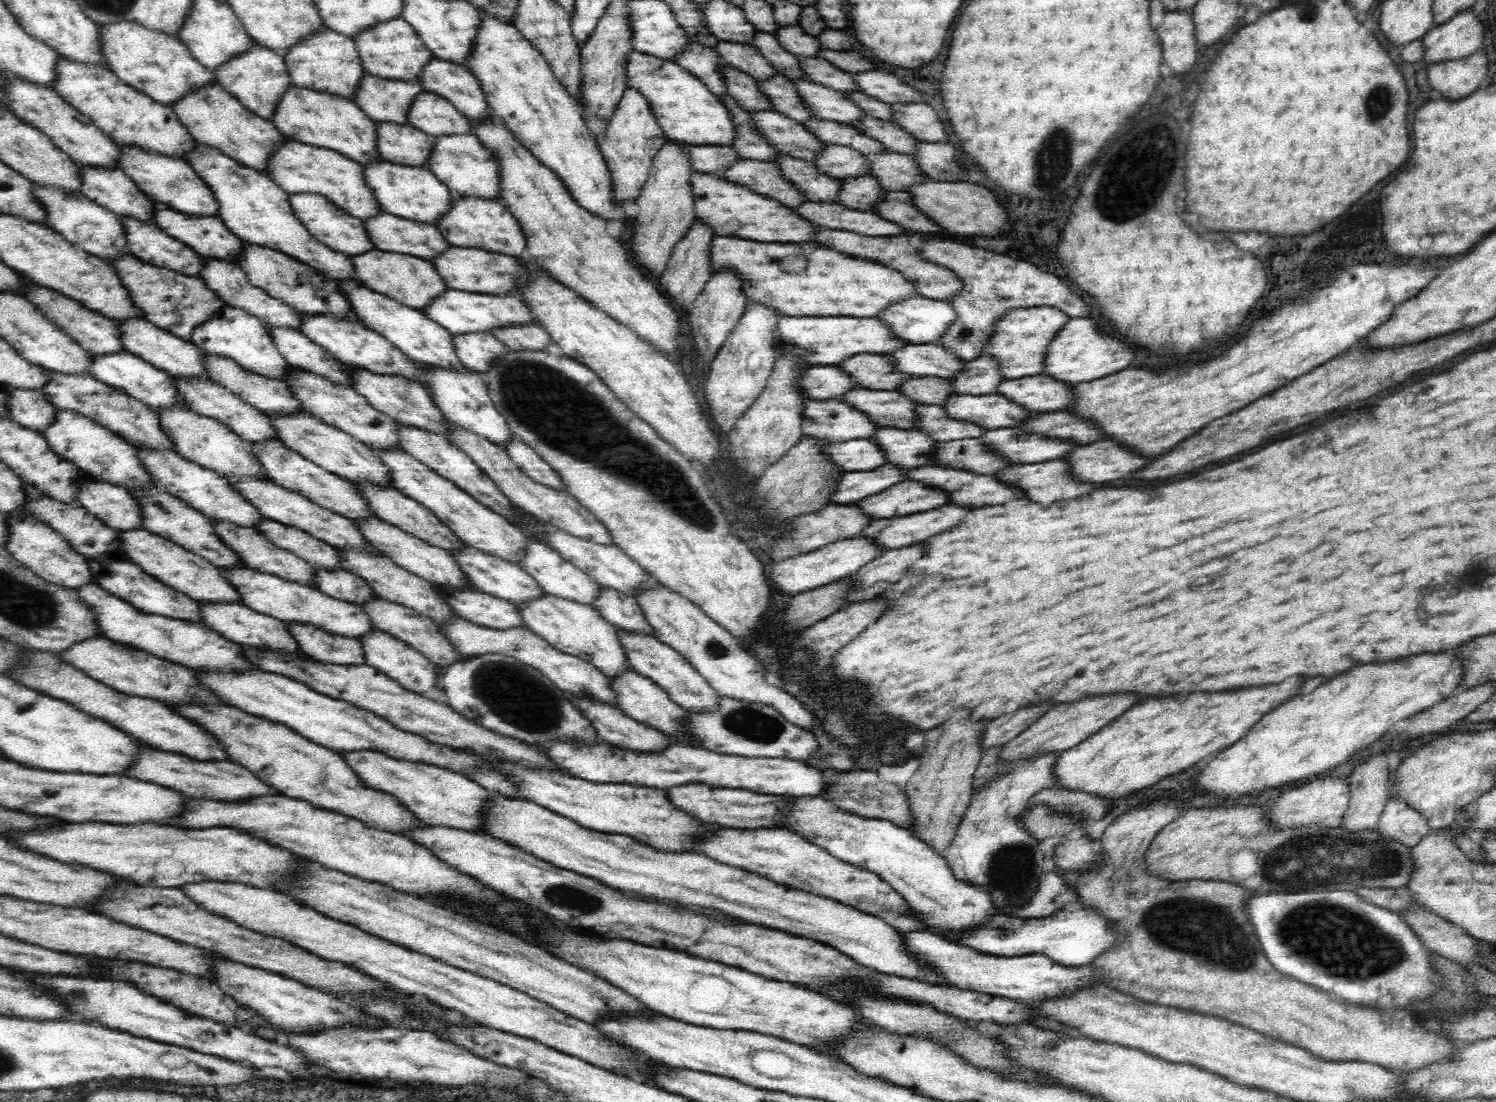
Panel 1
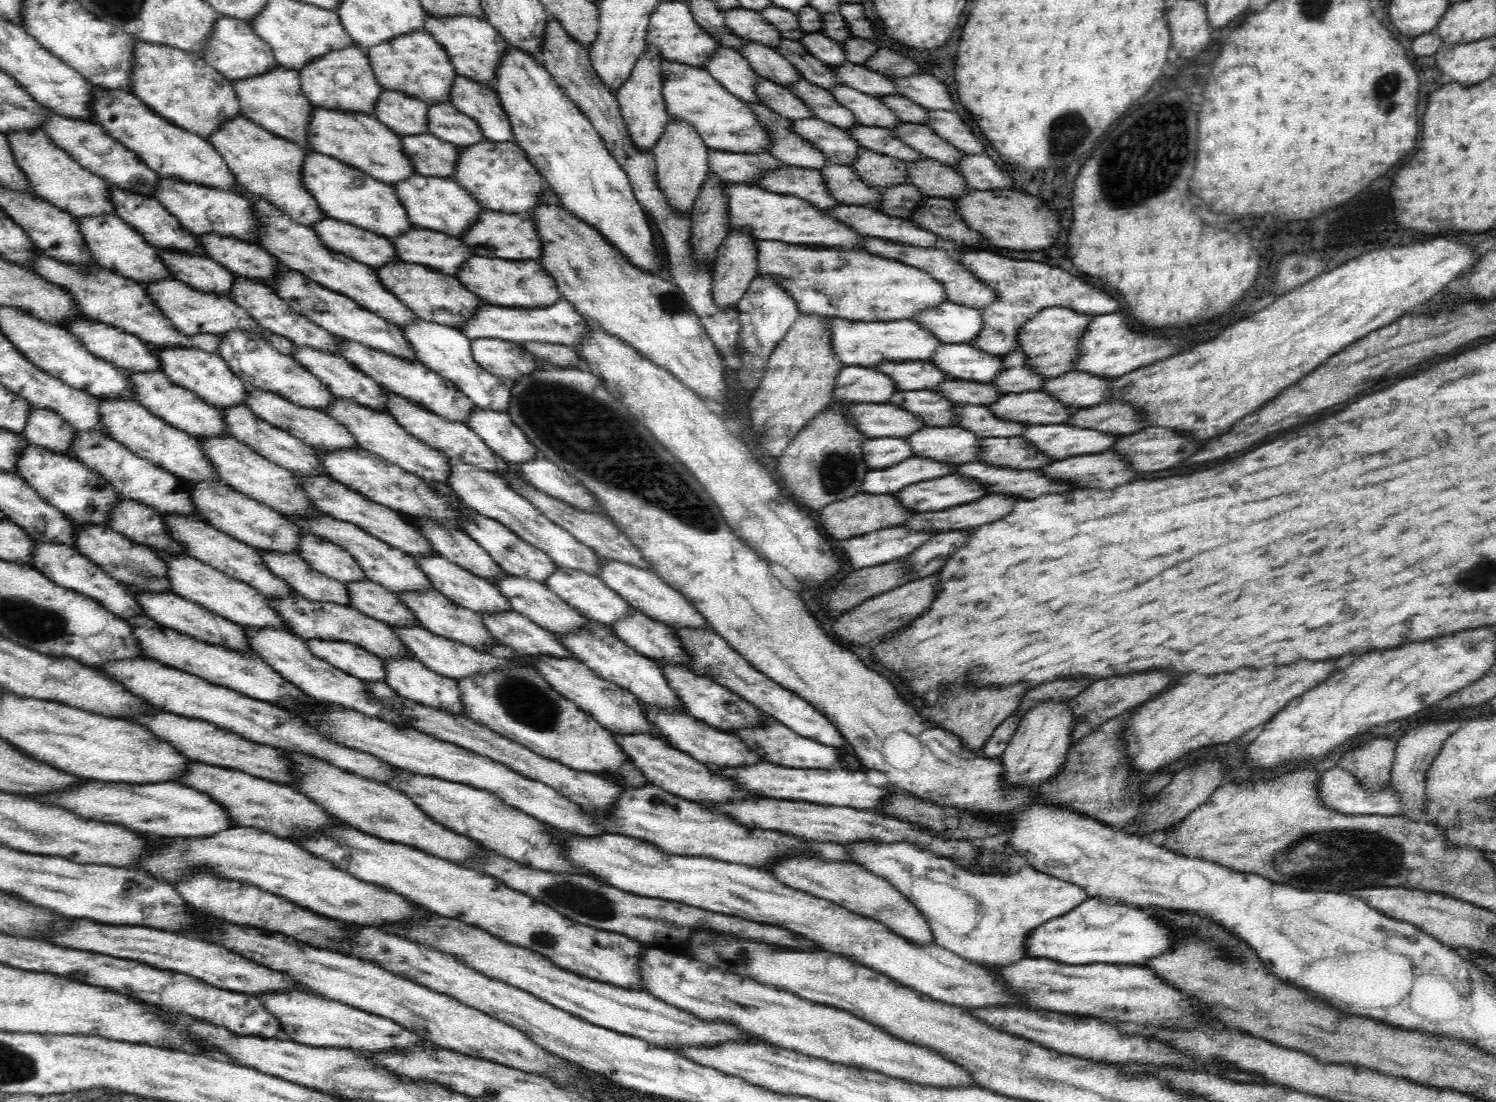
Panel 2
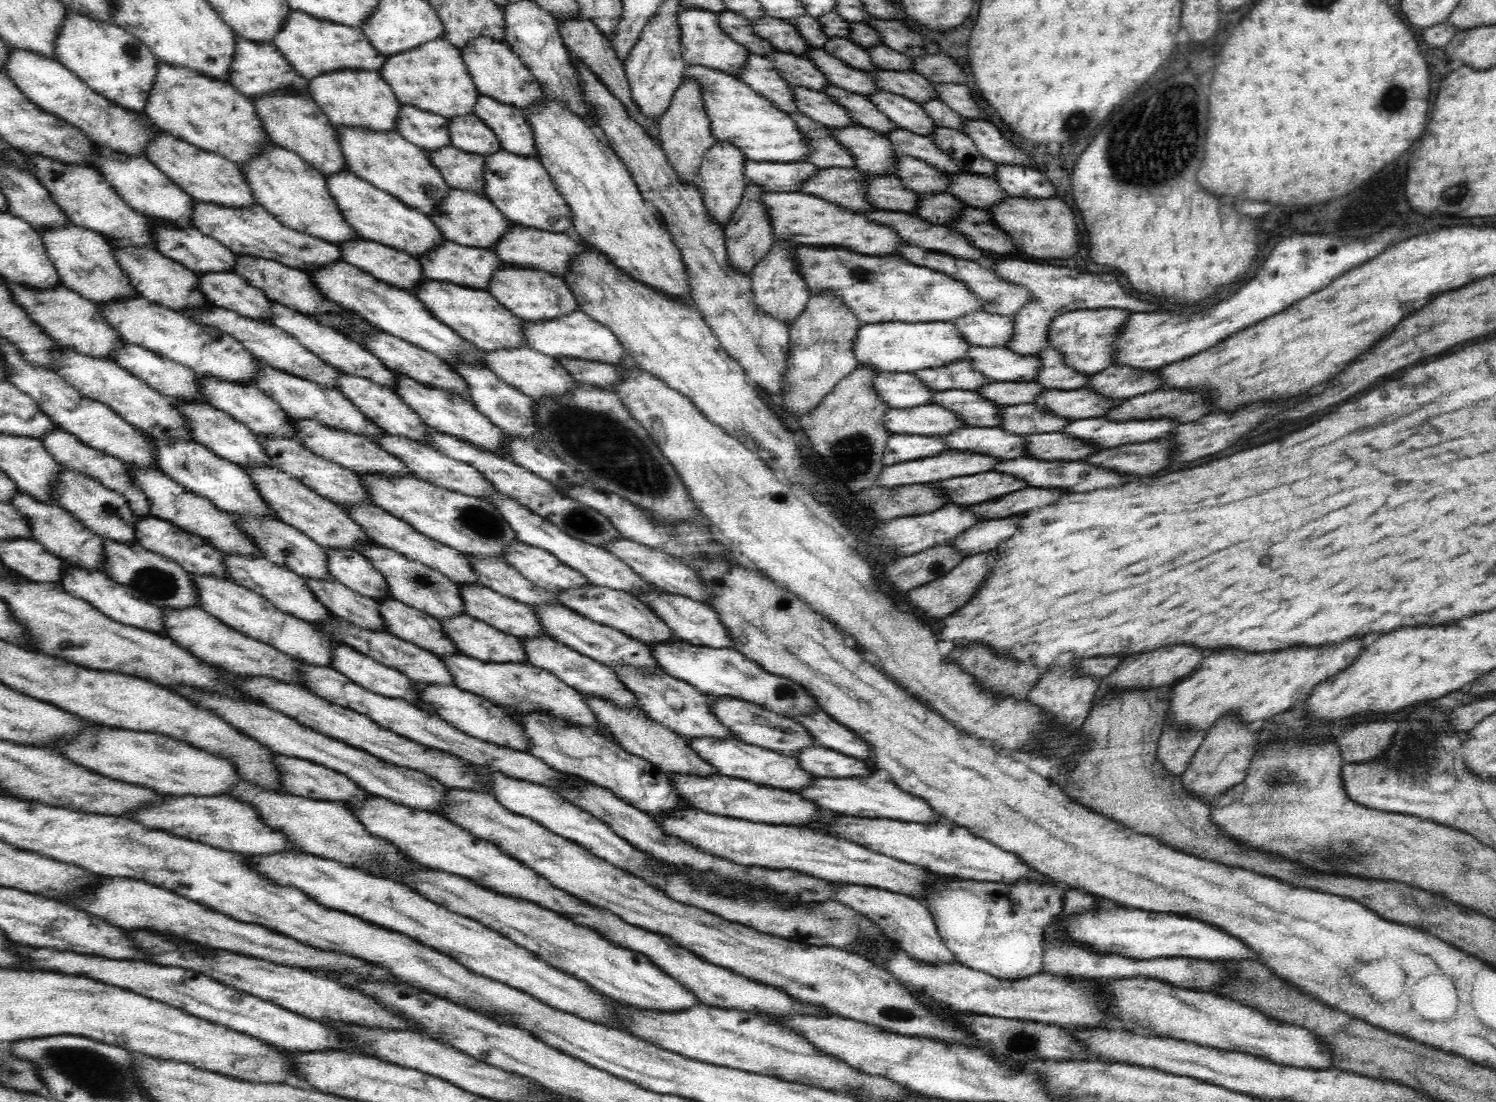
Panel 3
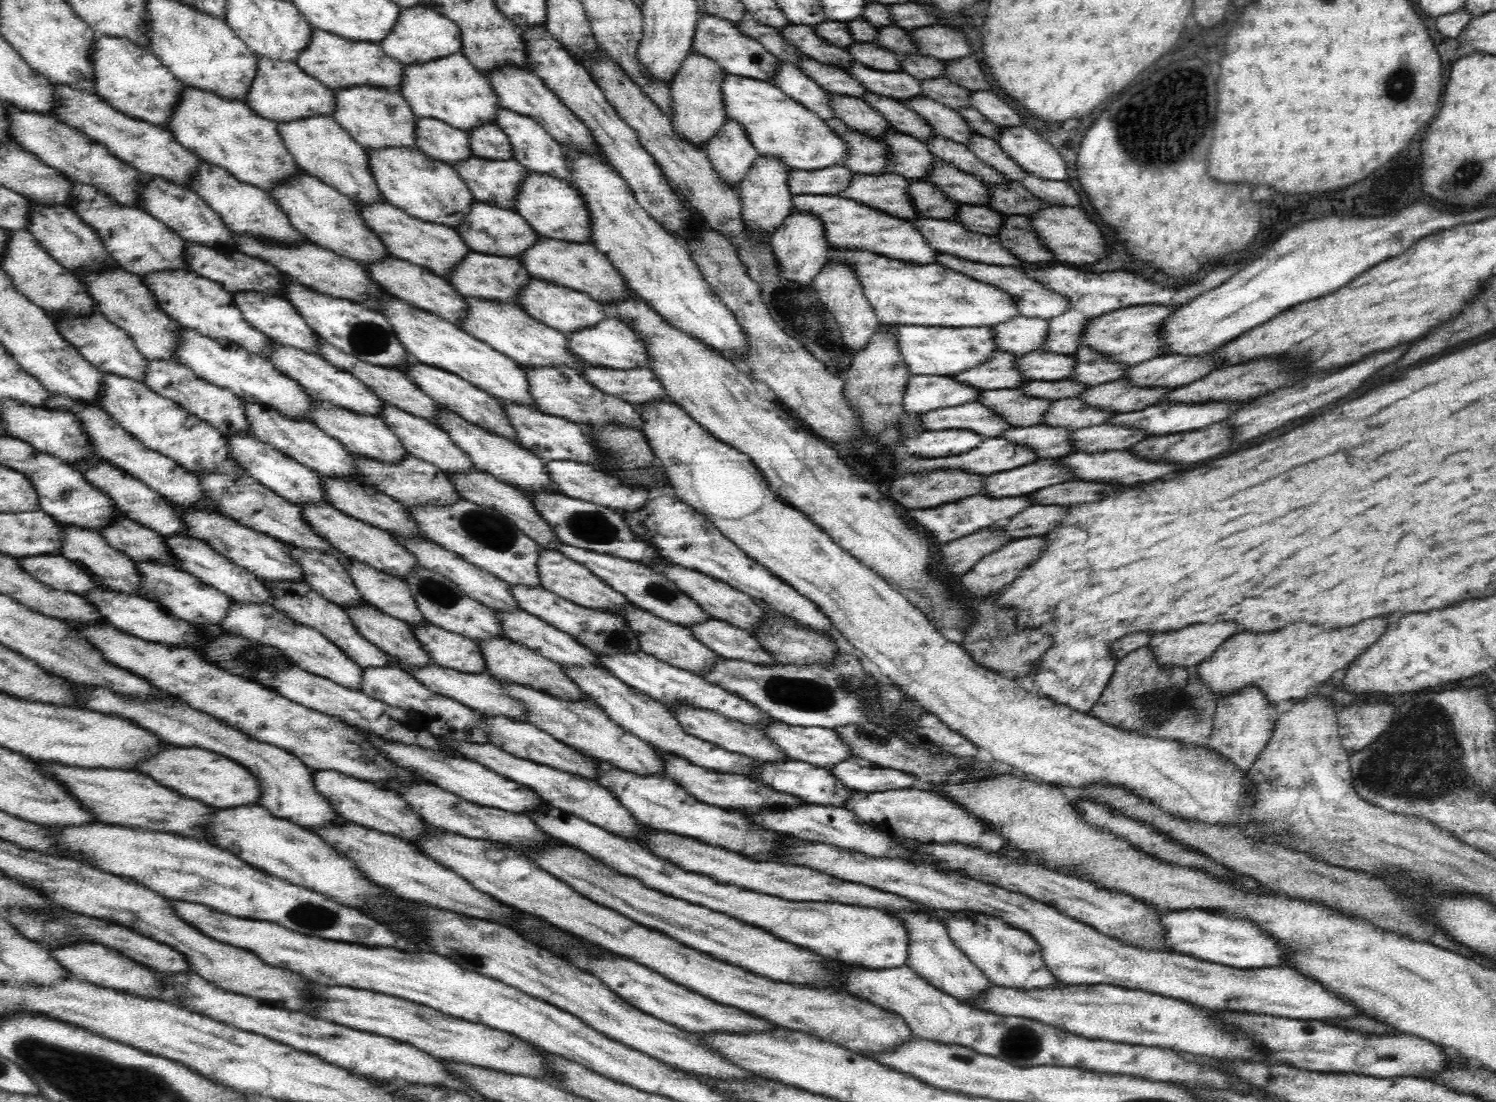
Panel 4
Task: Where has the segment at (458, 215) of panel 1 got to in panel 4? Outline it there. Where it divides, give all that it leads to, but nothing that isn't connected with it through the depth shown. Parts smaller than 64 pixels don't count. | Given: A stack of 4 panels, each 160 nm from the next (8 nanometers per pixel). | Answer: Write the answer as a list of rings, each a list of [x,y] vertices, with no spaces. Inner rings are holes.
[[[542,237],[536,244],[522,252],[522,256],[518,256],[518,259],[528,274],[534,276],[538,281],[562,285],[565,288],[585,293],[588,297],[598,301],[603,308],[607,308],[608,305],[614,308],[633,294],[624,281],[624,277],[607,259],[607,255],[600,252],[593,243],[572,243],[572,241]]]

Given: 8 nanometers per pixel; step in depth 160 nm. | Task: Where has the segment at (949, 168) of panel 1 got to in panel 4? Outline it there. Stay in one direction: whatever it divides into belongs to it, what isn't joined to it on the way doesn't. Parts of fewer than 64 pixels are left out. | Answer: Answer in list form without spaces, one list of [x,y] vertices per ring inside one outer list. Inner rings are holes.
[[[1033,175],[1026,176],[1020,185],[1027,188],[1035,196],[1048,205],[1081,208],[1080,195],[1067,182],[1043,180]]]

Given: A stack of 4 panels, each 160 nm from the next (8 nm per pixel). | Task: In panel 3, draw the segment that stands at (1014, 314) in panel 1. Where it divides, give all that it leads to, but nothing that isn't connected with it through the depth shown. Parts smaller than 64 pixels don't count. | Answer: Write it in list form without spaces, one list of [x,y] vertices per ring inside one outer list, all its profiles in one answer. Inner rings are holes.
[[[1101,308],[1097,311],[1072,311],[1054,316],[1049,324],[1049,346],[1061,352],[1065,364],[1082,374],[1096,374],[1114,364],[1114,340],[1122,332],[1126,320],[1134,313],[1122,308]]]

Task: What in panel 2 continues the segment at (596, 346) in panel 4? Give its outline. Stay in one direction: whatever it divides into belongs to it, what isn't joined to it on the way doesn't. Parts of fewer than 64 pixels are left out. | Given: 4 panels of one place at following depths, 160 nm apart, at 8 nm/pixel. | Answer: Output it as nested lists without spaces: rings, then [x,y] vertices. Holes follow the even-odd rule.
[[[560,299],[546,308],[523,309],[518,307],[500,307],[482,301],[478,310],[462,328],[463,334],[471,340],[488,337],[490,339],[505,340],[522,345],[534,341],[534,343],[556,344],[569,347],[577,345],[587,331],[582,315],[576,312],[573,304],[566,299]]]

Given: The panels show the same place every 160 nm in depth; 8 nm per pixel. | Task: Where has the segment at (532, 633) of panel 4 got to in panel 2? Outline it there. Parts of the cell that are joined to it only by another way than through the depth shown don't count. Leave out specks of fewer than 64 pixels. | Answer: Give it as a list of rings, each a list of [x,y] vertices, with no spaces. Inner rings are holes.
[[[440,555],[422,556],[421,559],[416,561],[419,567],[421,567],[423,574],[433,584],[433,588],[440,594],[443,594],[444,597],[454,601],[457,605],[462,605],[462,608],[470,609],[481,615],[484,613],[514,611],[509,600],[498,591],[497,585],[494,585],[490,580],[476,576],[474,573],[468,572],[465,568],[446,560]]]

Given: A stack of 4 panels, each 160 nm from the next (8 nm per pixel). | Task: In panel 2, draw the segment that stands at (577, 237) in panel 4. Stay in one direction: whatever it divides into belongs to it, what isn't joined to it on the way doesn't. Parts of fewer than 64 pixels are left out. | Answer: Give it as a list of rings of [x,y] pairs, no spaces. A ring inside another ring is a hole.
[[[488,139],[480,144],[461,148],[455,181],[466,189],[486,211],[510,213],[530,220],[530,212],[542,196],[542,176],[528,161],[520,144],[512,141],[497,143]]]

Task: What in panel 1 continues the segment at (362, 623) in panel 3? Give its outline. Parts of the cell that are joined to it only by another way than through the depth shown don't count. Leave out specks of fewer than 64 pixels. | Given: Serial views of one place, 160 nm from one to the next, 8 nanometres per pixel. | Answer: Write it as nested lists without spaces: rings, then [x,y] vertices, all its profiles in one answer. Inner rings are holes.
[[[210,520],[213,530],[222,540],[223,544],[233,550],[241,562],[249,569],[254,569],[259,573],[272,573],[287,581],[295,581],[295,583],[306,585],[306,587],[317,588],[313,581],[315,568],[310,566],[304,559],[298,558],[294,553],[288,552],[273,542],[269,541],[260,532],[253,529],[240,527],[229,521]]]

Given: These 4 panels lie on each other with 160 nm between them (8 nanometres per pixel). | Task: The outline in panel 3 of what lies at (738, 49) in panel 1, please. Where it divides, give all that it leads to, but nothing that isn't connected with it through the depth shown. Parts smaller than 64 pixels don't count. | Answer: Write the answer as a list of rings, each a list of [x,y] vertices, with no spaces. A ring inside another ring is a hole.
[[[780,51],[770,53],[770,56],[766,57],[773,60],[774,67],[779,72],[779,75],[792,86],[824,91],[826,87],[831,87],[833,85],[825,76],[823,76],[822,71],[815,67],[813,61],[810,61],[806,57]]]

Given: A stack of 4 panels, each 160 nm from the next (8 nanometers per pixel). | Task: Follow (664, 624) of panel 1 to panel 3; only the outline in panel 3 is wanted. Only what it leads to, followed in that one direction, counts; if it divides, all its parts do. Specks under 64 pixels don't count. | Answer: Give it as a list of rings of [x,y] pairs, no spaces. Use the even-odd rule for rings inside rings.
[[[816,711],[811,715],[798,716],[799,724],[803,724],[807,732],[813,736],[822,747],[841,752],[860,761],[870,759],[871,747],[859,738],[855,732],[836,722],[824,711]]]

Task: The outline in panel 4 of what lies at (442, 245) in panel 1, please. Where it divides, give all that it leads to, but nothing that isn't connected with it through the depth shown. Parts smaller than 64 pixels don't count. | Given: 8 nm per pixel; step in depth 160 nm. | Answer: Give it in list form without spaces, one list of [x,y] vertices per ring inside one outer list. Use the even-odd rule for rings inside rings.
[[[470,252],[465,256],[453,272],[450,272],[447,282],[462,295],[462,297],[477,298],[498,303],[514,303],[518,306],[519,298],[527,284],[535,277],[528,274],[518,258],[494,256],[488,253]]]

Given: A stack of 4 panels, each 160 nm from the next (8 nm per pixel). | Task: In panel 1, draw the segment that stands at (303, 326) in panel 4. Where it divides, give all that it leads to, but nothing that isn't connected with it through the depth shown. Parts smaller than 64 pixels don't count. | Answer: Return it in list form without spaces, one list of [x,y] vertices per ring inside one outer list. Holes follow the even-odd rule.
[[[132,217],[122,218],[124,225],[125,238],[127,246],[141,261],[148,264],[156,265],[160,268],[169,268],[174,272],[182,273],[182,275],[201,278],[202,268],[205,267],[206,257],[202,257],[187,244],[168,236],[164,231],[161,231],[157,226],[147,224],[141,220],[134,220]]]

